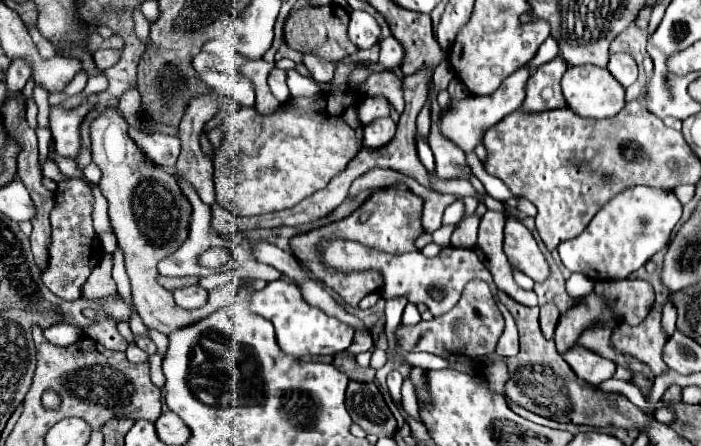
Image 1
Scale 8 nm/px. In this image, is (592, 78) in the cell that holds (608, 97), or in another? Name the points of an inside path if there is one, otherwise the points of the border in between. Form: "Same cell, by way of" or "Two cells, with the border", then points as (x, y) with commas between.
Same cell, by way of (607, 97)

